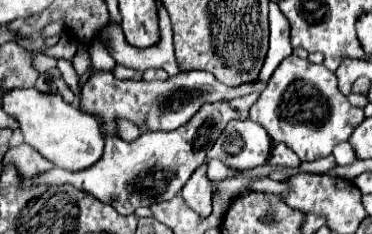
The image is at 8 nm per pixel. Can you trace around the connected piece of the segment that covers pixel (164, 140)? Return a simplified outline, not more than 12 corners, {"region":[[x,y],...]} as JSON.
{"region":[[204,104],[172,132],[106,138],[96,166],[52,168],[32,186],[70,184],[128,216],[172,200],[226,124]]}

